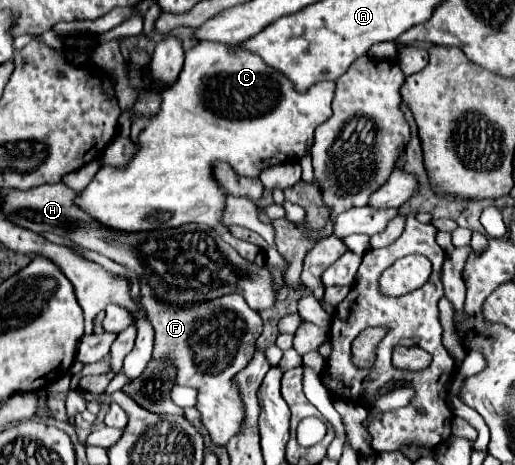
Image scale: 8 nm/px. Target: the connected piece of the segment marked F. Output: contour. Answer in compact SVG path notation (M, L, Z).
M141 284L141 302L149 314L149 320L155 328L155 352L153 358L171 358L175 360L175 366L179 368L177 372L177 384L181 386L193 386L199 388L199 400L197 400L197 410L201 412L201 420L205 424L205 428L209 430L211 438L215 444L225 446L227 440L231 436L235 436L241 428L243 422L243 402L239 400L239 392L233 384L235 374L247 366L247 362L253 358L255 354L255 340L259 338L261 330L263 330L263 322L261 316L247 308L247 302L241 296L235 294L227 294L219 300L211 300L211 302L203 302L203 304L195 304L195 306L169 306L169 304L159 304L159 300L155 300L151 294L151 290Z

